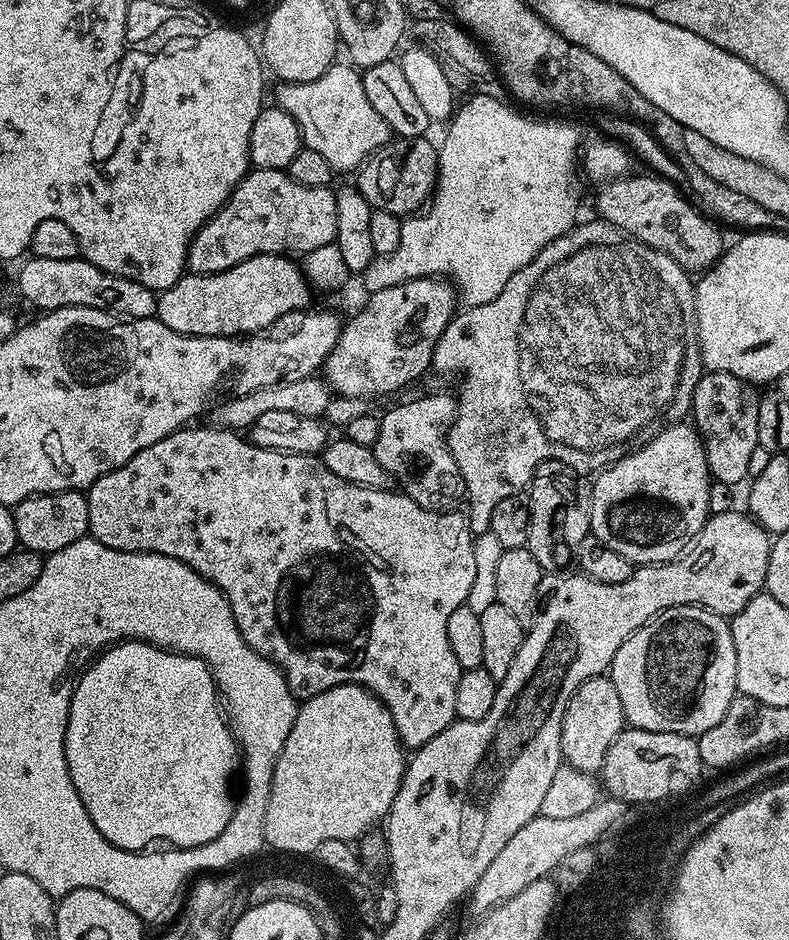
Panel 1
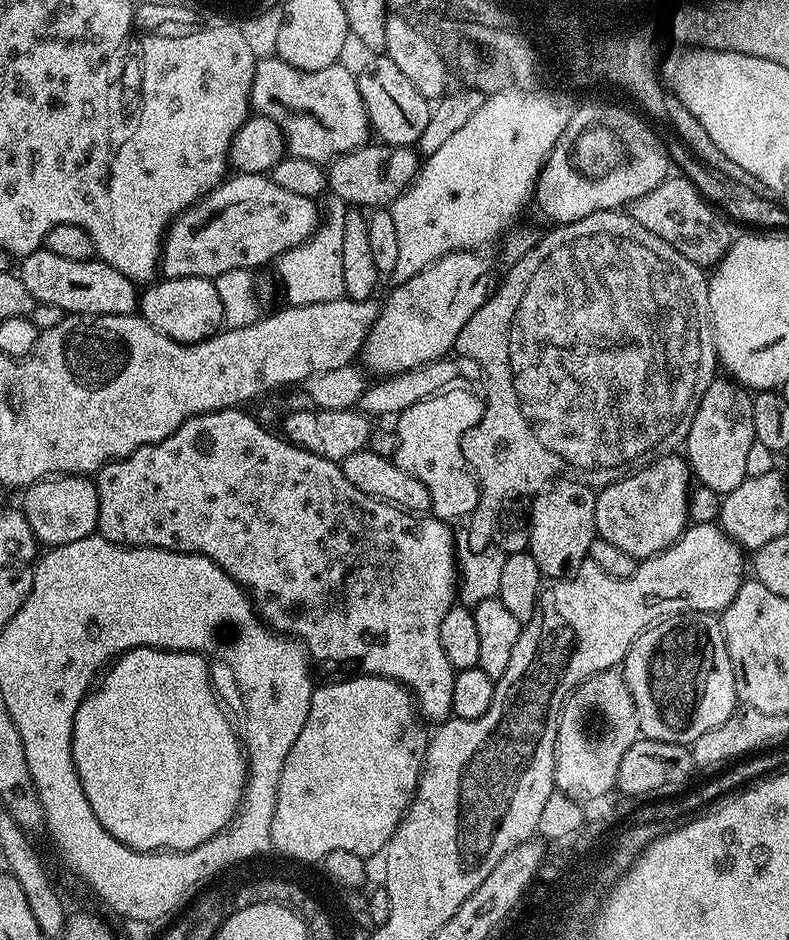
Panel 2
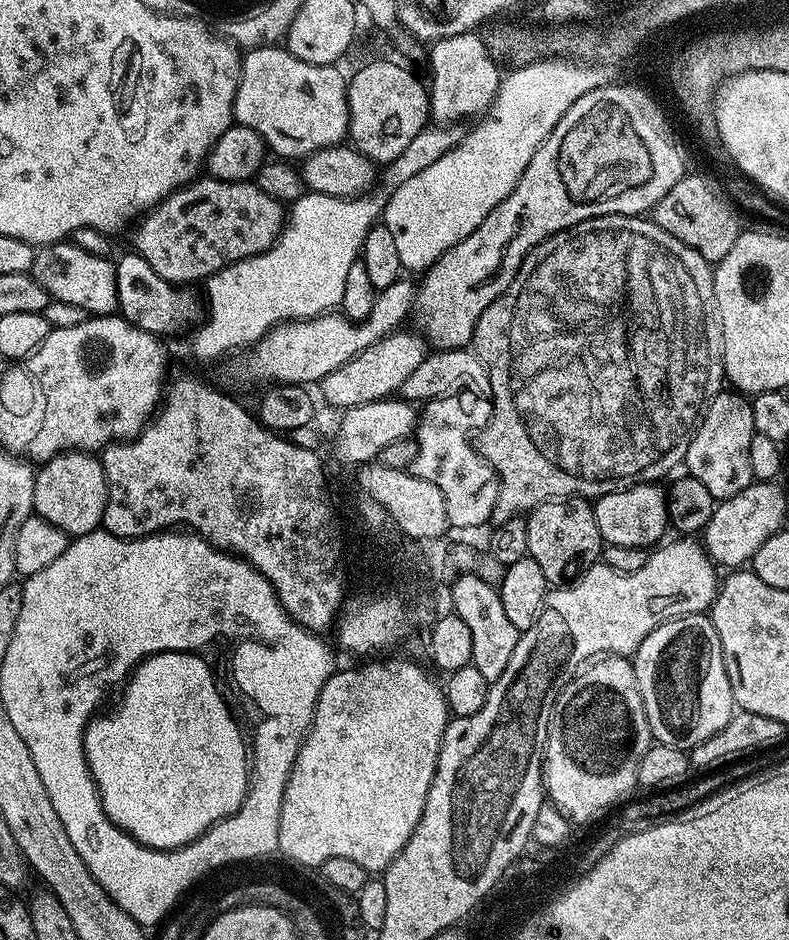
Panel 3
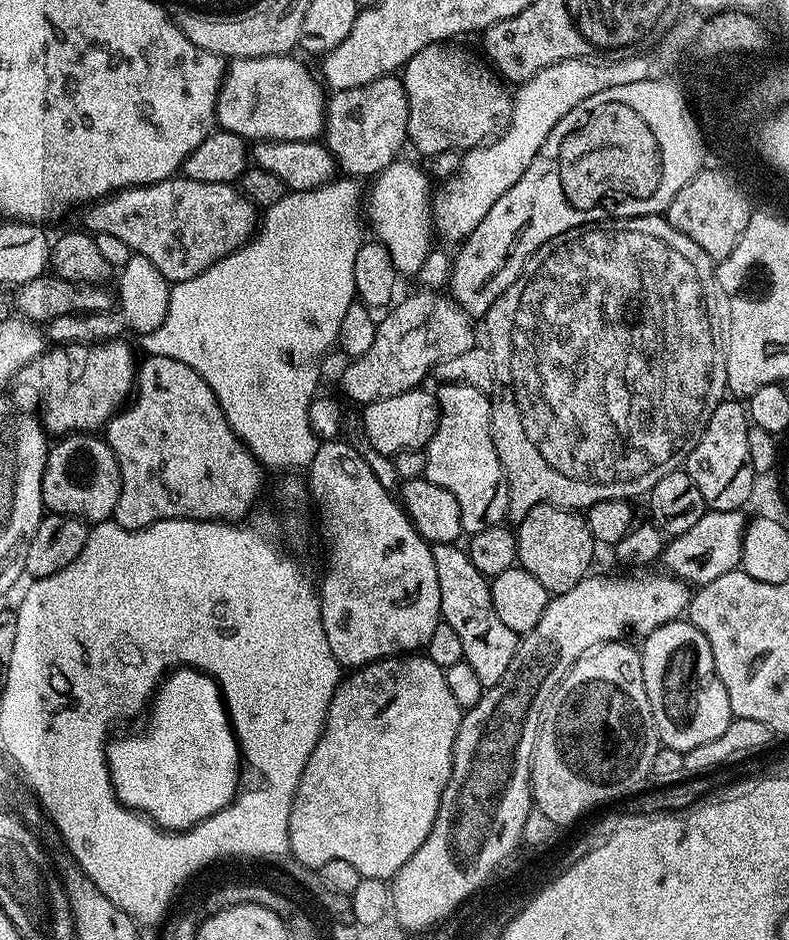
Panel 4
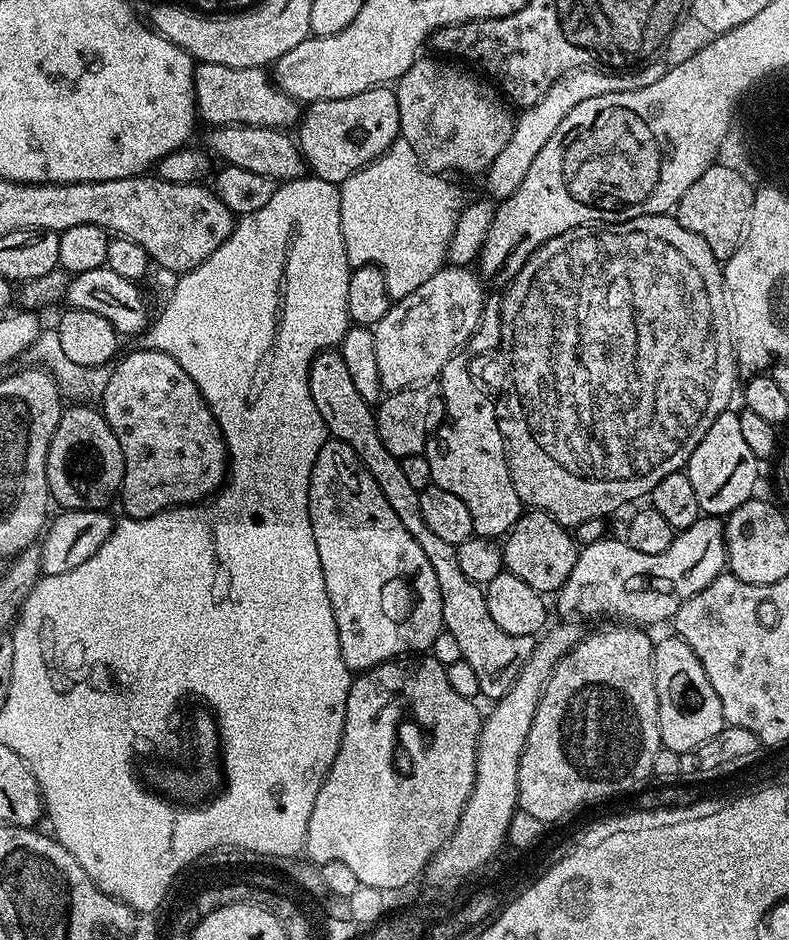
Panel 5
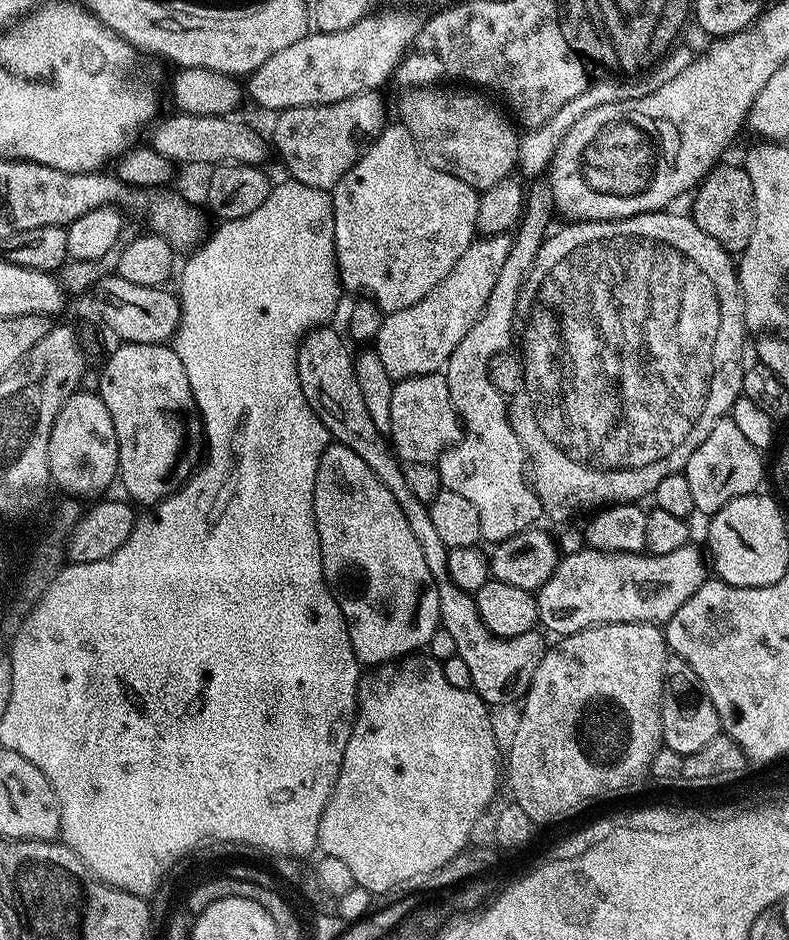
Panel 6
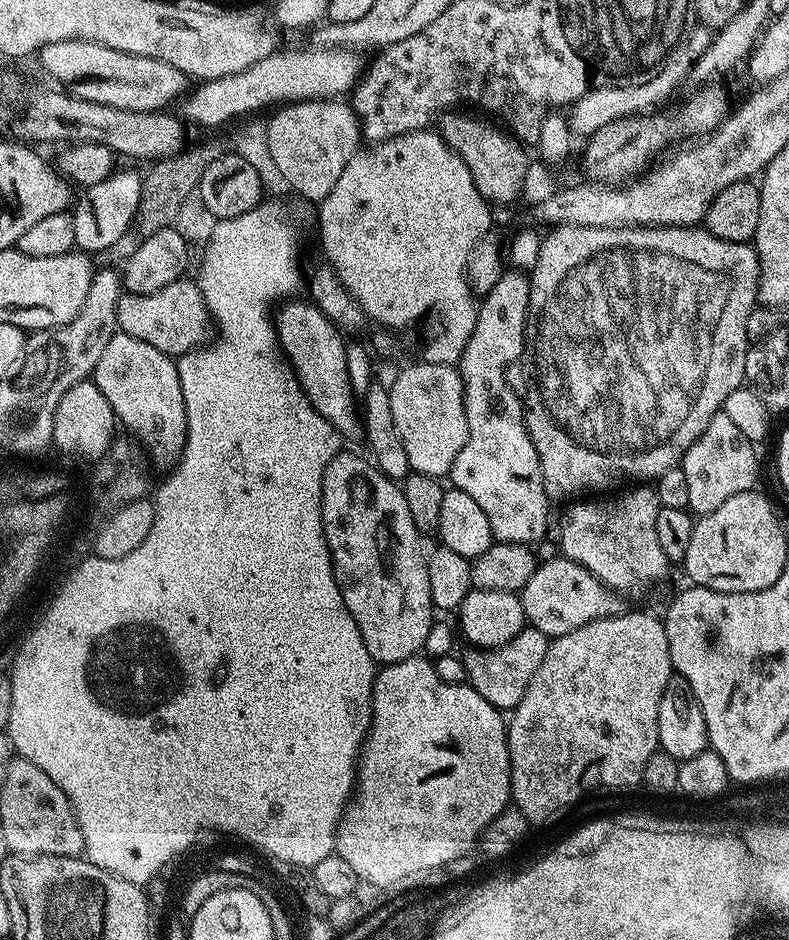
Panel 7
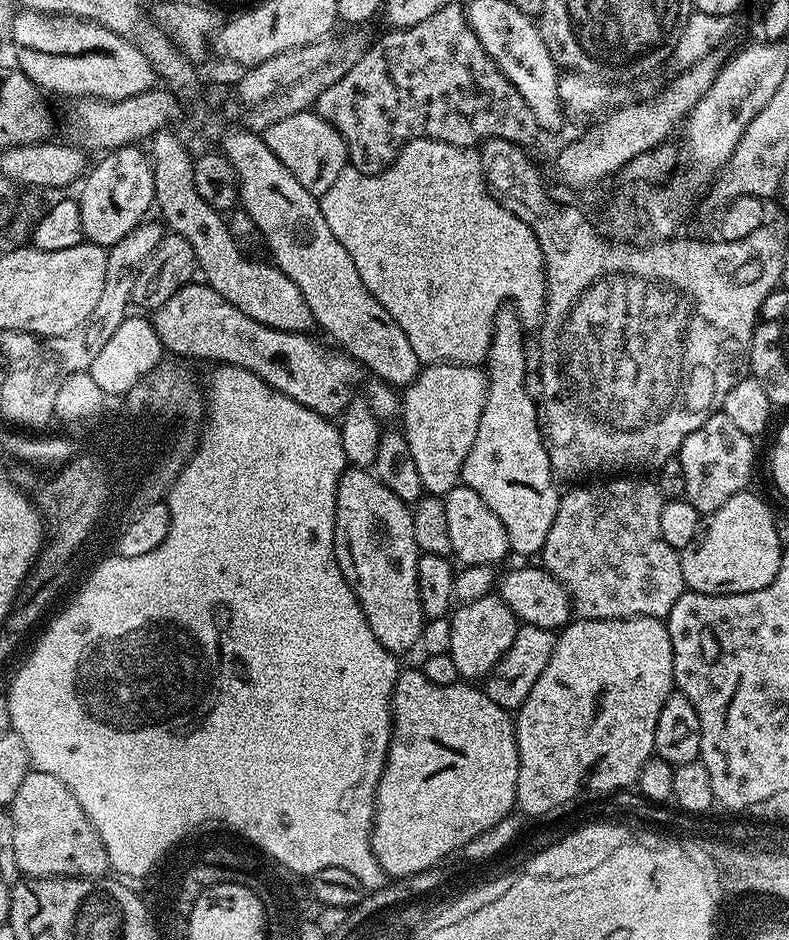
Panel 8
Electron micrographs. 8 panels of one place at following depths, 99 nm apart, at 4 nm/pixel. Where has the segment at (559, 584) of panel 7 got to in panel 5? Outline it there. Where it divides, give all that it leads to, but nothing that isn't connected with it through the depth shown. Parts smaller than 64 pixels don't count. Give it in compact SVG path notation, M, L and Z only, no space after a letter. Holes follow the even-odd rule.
M701 515L700 519L694 522L694 526L682 528L677 531L674 542L670 542L667 550L662 550L662 554L641 554L638 550L634 550L628 545L627 539L608 540L609 538L601 538L592 544L585 544L577 551L576 561L574 562L574 570L570 570L570 578L566 578L566 582L560 587L559 592L555 593L556 608L561 612L561 617L572 618L577 612L580 616L621 616L621 621L631 622L636 626L648 626L644 624L660 624L663 620L671 621L676 615L676 611L681 608L684 601L691 598L694 594L698 594L706 586L710 586L710 582L714 582L714 578L718 578L726 568L726 549L724 547L724 525L725 521L718 516Z

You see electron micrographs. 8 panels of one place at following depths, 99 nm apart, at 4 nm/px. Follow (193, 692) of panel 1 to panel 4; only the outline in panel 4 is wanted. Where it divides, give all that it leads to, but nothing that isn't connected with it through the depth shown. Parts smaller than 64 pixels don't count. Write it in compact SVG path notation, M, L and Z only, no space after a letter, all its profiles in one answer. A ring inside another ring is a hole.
M187 668L185 672L180 672L180 676L172 676L172 680L168 680L168 685L164 687L164 692L160 692L160 700L156 700L156 720L152 720L152 728L154 730L148 732L148 737L140 740L124 740L124 744L116 744L116 748L112 748L112 776L116 776L112 785L120 803L147 816L149 820L154 821L162 829L183 832L185 828L192 828L196 824L201 824L206 818L218 814L226 805L236 799L237 791L242 784L240 746L237 744L236 734L232 730L232 721L228 709L224 707L224 697L220 691L220 686L211 676L207 676L198 668Z

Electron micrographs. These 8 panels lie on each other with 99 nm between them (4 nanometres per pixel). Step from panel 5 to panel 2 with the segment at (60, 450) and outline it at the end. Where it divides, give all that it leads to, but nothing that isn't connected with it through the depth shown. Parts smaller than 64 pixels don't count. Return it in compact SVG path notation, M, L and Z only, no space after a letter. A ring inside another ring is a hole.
M53 476L30 484L23 489L24 504L22 511L26 522L30 522L30 530L34 530L37 541L48 548L66 546L70 542L78 542L78 538L86 538L97 531L98 522L98 490L95 479L88 476Z

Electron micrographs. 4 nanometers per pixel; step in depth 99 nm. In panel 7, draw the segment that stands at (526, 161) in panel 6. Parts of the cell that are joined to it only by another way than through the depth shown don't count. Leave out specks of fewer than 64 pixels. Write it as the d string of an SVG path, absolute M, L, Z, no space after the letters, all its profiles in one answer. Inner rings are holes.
M696 26L696 29L691 32L692 29L668 53L664 63L659 65L643 84L592 88L581 100L575 101L570 108L573 137L587 138L594 135L598 130L602 130L602 126L606 126L615 120L624 120L628 116L651 113L663 100L670 99L675 94L676 87L687 81L688 71L695 66L698 58L702 58L706 46L710 46L712 41L713 33L707 27Z

